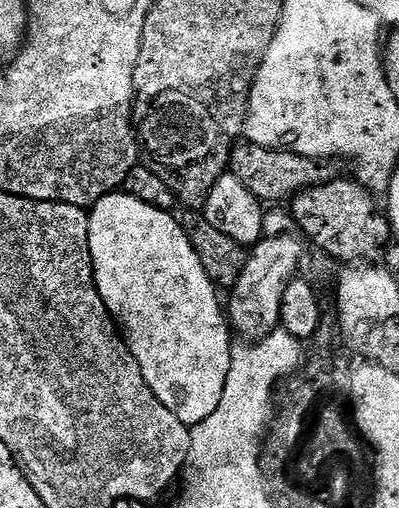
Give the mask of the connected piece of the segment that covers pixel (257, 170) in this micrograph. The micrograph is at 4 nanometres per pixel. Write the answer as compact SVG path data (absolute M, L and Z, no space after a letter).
M240 141L231 148L231 162L229 164L230 174L237 177L237 181L241 181L241 185L245 185L245 189L249 189L249 193L253 193L253 197L257 197L260 203L270 205L270 203L286 204L292 195L299 191L304 191L310 187L321 187L333 178L336 178L337 171L334 171L332 164L327 161L318 159L310 159L309 157L301 157L292 151L278 151L272 147L262 147L250 141Z

